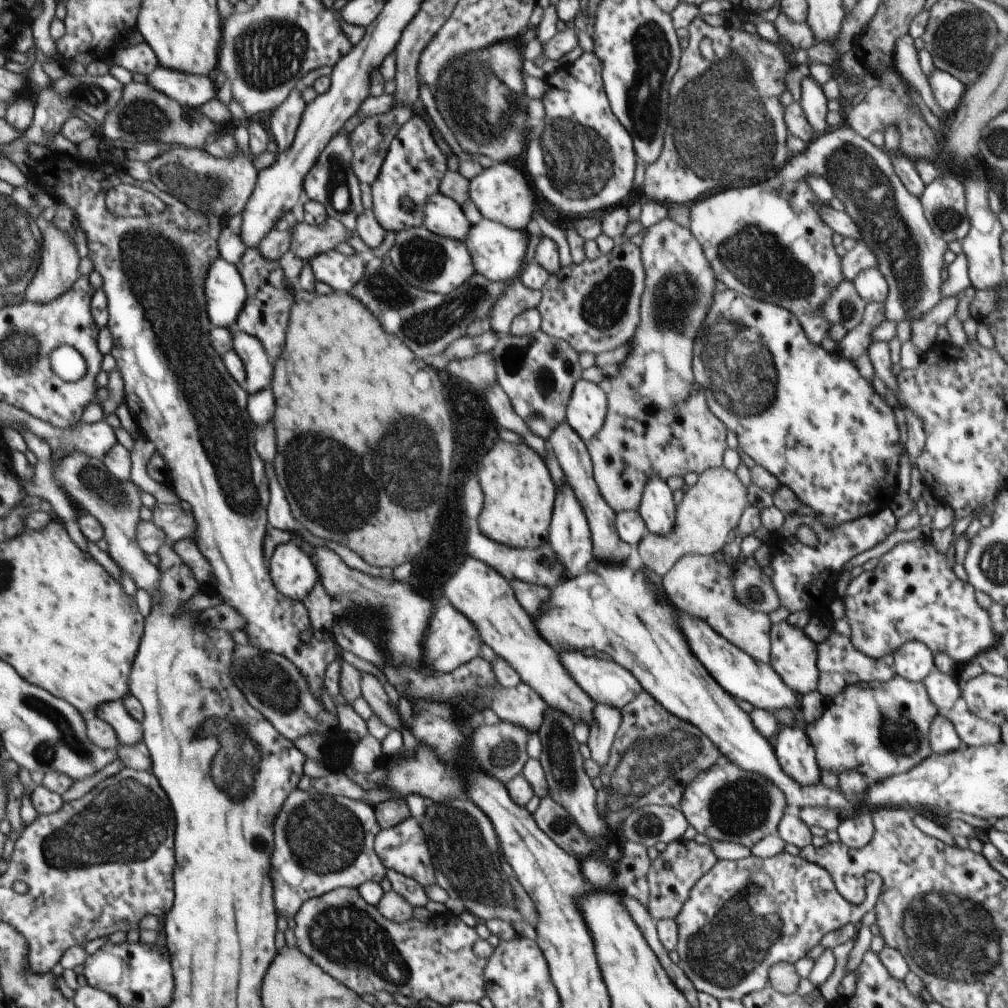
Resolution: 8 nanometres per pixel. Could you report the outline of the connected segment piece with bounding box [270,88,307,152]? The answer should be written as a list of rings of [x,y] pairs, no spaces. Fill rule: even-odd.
[[[294,88],[286,100],[272,111],[270,134],[274,136],[278,152],[286,152],[292,145],[306,106],[301,92],[298,88]]]

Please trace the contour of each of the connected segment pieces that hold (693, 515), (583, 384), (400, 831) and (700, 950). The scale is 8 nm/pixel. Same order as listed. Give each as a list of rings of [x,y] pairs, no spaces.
[[[725,467],[706,469],[699,473],[698,482],[684,488],[684,499],[676,506],[675,528],[671,534],[659,536],[653,533],[638,544],[640,558],[645,568],[658,578],[664,577],[685,555],[713,556],[722,551],[730,532],[736,531],[744,510],[750,506],[747,486],[734,471]]]
[[[583,379],[574,386],[567,407],[567,424],[584,443],[603,428],[608,407],[606,391],[606,386]]]
[[[410,817],[397,826],[381,829],[376,836],[374,849],[385,869],[394,870],[403,876],[412,878],[424,887],[436,883],[433,857],[429,852],[426,834],[423,832],[420,820]]]
[[[786,851],[766,859],[749,855],[730,861],[719,859],[716,865],[694,884],[681,912],[676,916],[678,928],[677,952],[684,970],[697,992],[707,993],[718,1001],[741,1001],[750,992],[762,991],[769,982],[770,968],[779,963],[796,964],[807,957],[823,936],[852,923],[860,926],[864,915],[876,910],[882,893],[883,879],[874,872],[866,876],[866,899],[862,904],[847,902],[836,889],[831,875],[815,863],[810,863]]]

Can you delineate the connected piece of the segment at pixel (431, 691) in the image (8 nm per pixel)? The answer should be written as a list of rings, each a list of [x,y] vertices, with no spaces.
[[[481,655],[447,674],[428,674],[412,668],[408,682],[410,682],[410,692],[406,696],[410,696],[410,701],[414,703],[421,699],[438,703],[454,702],[458,697],[466,697],[478,710],[491,709],[501,721],[518,726],[530,734],[537,733],[541,728],[544,714],[549,708],[546,702],[523,681],[514,688],[502,687],[495,678],[491,664]]]

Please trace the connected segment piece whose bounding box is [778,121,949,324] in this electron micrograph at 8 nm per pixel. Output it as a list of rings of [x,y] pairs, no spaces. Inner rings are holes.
[[[845,121],[832,132],[820,134],[813,140],[802,154],[788,157],[787,164],[778,172],[780,177],[789,180],[806,179],[808,176],[822,176],[831,184],[836,198],[840,199],[846,207],[845,212],[859,226],[862,241],[874,252],[879,259],[879,270],[885,277],[889,287],[886,303],[886,321],[900,323],[901,321],[914,321],[929,312],[942,296],[942,269],[946,264],[944,254],[949,249],[940,236],[934,234],[929,221],[924,215],[922,204],[918,197],[914,197],[902,184],[901,179],[894,171],[890,155],[883,149],[877,148],[859,136]]]

